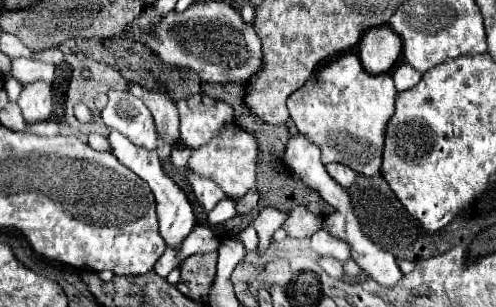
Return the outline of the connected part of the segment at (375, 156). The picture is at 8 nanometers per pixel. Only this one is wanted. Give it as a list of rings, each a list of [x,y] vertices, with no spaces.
[[[345,53],[317,69],[307,83],[287,99],[287,109],[297,131],[321,149],[323,165],[343,163],[363,177],[373,177],[381,169],[385,123],[393,117],[395,97],[397,89],[389,73],[371,75],[363,69],[357,55]]]

